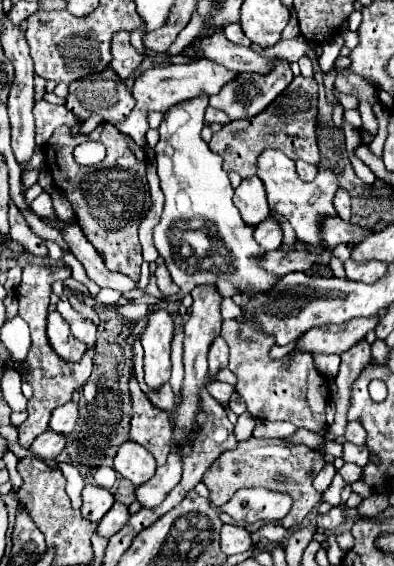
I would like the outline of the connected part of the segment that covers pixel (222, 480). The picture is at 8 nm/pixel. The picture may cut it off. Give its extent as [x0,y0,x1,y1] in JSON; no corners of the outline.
[204,436,324,528]

